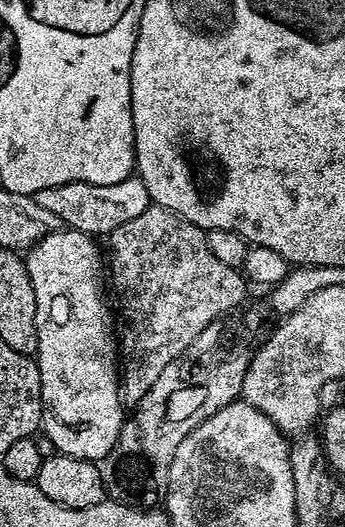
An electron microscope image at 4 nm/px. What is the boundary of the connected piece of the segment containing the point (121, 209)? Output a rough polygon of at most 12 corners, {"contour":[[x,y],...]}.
{"contour":[[138,176],[33,197],[64,227],[110,236],[152,205]]}

